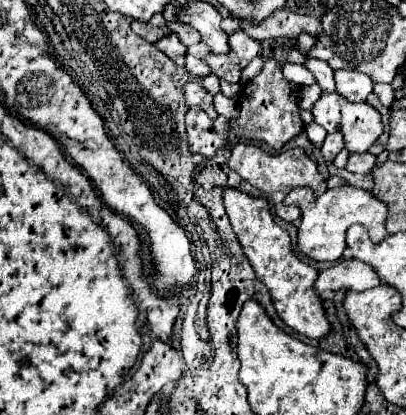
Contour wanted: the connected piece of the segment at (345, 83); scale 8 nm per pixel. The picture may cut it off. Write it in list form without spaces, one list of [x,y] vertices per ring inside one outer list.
[[[335,71],[335,83],[337,83],[337,93],[341,93],[345,99],[353,103],[365,101],[367,95],[373,91],[371,77],[359,71]]]

